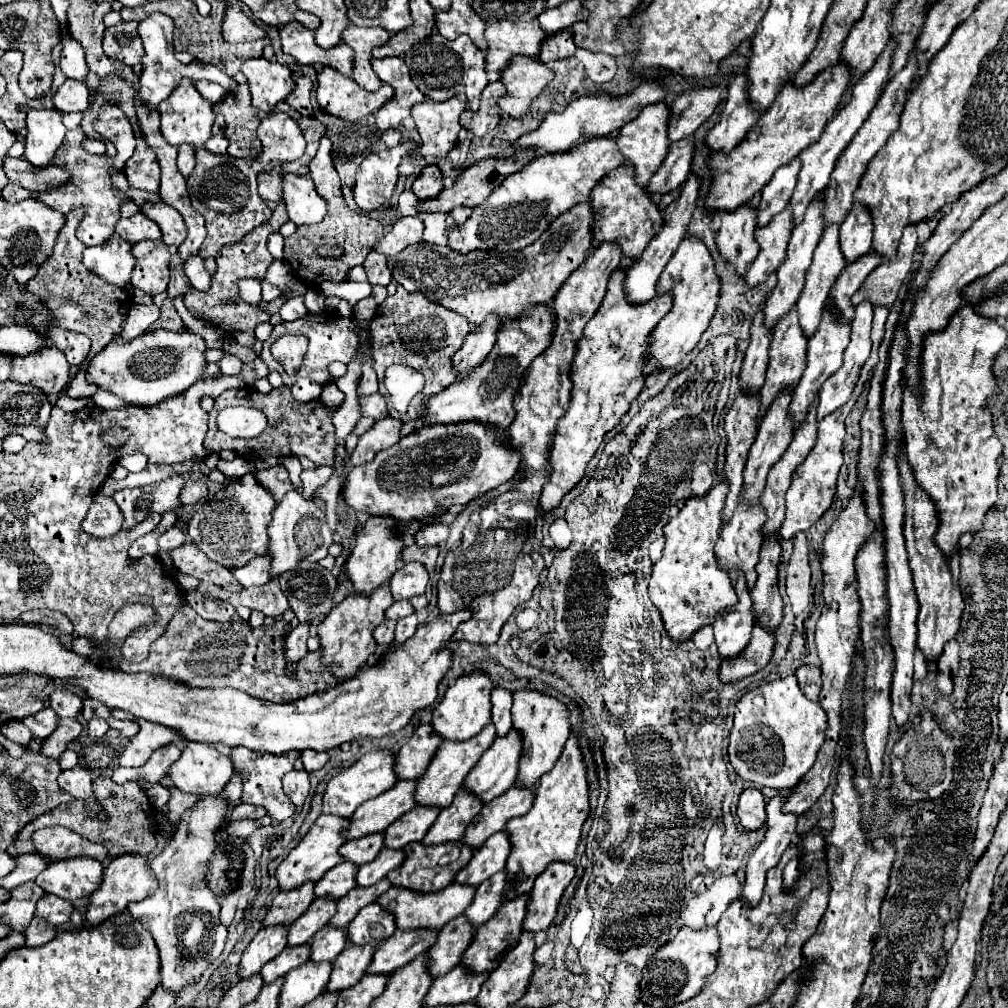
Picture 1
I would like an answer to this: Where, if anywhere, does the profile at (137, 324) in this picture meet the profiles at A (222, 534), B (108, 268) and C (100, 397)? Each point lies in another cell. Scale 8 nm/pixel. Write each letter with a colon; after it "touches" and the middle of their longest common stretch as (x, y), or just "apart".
A: apart
B: apart
C: apart

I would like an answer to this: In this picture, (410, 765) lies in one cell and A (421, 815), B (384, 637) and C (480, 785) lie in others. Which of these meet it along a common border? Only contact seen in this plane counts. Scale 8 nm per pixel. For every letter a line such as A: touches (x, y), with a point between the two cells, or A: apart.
A: apart
B: apart
C: apart

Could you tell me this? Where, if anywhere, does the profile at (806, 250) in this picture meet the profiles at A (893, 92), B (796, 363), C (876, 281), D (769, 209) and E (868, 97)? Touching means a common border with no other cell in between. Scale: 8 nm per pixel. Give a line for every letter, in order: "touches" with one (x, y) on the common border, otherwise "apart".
A: touches (821, 212)
B: touches (781, 318)
C: apart
D: apart
E: touches (806, 209)

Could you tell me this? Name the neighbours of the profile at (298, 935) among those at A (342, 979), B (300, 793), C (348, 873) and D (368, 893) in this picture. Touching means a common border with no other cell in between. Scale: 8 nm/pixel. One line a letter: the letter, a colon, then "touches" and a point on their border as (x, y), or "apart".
A: apart
B: apart
C: touches (325, 898)
D: touches (333, 914)

